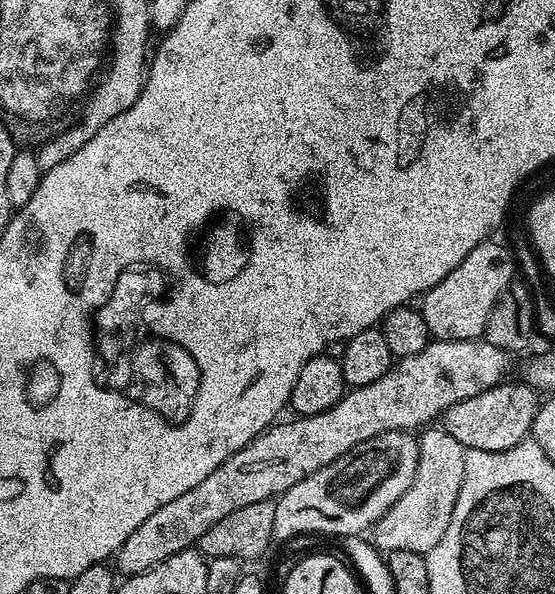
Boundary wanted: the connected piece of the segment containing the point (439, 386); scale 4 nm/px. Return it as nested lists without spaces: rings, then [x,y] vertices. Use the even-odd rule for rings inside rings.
[[[475,338],[449,342],[432,340],[426,348],[422,348],[422,352],[399,359],[391,370],[387,370],[381,378],[374,380],[374,384],[349,389],[340,402],[326,412],[296,416],[293,417],[293,422],[277,421],[263,434],[259,434],[253,442],[233,452],[221,466],[210,472],[210,476],[206,476],[206,480],[202,480],[202,484],[190,488],[190,492],[182,492],[182,496],[170,500],[170,504],[162,504],[162,508],[158,508],[154,516],[142,520],[142,524],[138,524],[138,528],[134,528],[130,536],[126,536],[122,548],[116,551],[115,569],[124,576],[146,572],[162,564],[162,560],[170,560],[170,556],[178,552],[193,549],[203,534],[210,532],[210,528],[214,528],[218,520],[230,516],[230,512],[238,512],[238,508],[246,508],[246,504],[258,504],[258,500],[275,499],[290,488],[294,488],[298,480],[318,472],[331,462],[338,461],[343,454],[350,452],[358,444],[384,434],[387,430],[416,432],[435,423],[432,421],[435,418],[437,421],[454,404],[470,400],[470,396],[478,396],[478,392],[486,392],[505,381],[509,377],[508,361],[510,361],[508,351],[494,348],[494,344],[483,340]]]

